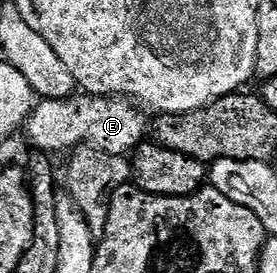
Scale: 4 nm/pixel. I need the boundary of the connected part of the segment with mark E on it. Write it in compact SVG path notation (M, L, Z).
M78 93L73 97L68 99L42 99L41 102L37 104L34 108L34 112L30 115L30 118L26 120L24 124L24 135L30 138L30 143L34 146L33 150L38 153L55 153L54 151L62 151L67 147L67 149L73 149L75 147L81 147L83 145L87 147L95 147L100 149L104 153L112 153L113 155L125 155L129 156L131 152L137 148L138 144L143 142L148 135L148 119L146 123L147 112L143 110L141 106L135 105L131 100L125 97L111 97L108 95L92 95L89 93Z

